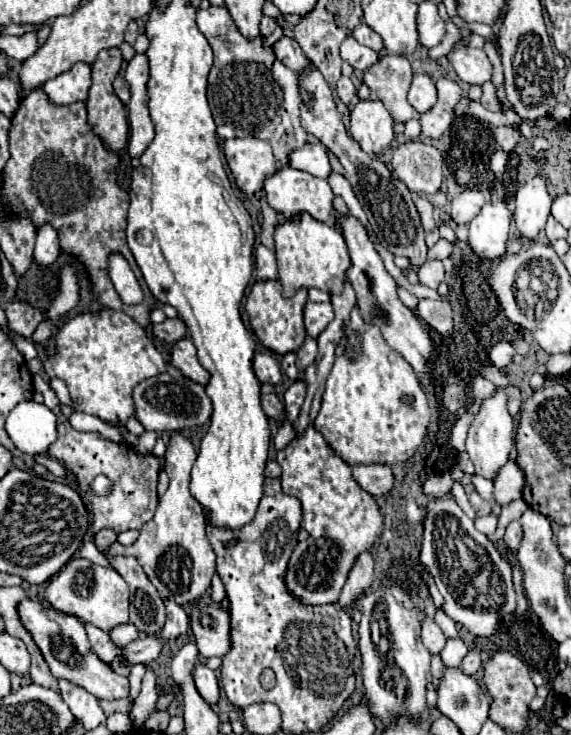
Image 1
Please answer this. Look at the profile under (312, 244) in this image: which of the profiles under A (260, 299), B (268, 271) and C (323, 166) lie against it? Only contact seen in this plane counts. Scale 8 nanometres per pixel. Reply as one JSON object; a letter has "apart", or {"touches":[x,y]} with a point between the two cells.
{"A":{"touches":[293,294]},"B":{"touches":[276,264]},"C":"apart"}

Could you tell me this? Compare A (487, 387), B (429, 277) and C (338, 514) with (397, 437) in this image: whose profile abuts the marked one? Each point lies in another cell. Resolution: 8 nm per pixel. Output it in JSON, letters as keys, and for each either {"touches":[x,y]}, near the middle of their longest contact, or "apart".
{"A":"apart","B":"apart","C":{"touches":[330,446]}}

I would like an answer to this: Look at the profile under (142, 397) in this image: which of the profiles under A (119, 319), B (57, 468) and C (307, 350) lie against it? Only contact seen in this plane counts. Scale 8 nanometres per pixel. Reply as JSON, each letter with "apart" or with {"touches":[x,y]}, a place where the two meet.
{"A":{"touches":[137,384]},"B":"apart","C":"apart"}

